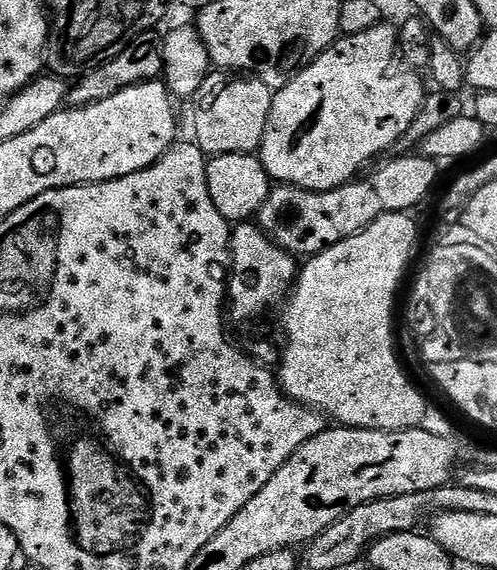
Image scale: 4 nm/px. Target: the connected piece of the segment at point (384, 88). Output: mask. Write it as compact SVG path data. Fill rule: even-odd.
M380 21L373 29L365 29L365 33L336 39L334 45L325 49L304 71L298 71L274 92L261 148L263 167L272 180L304 187L306 191L331 191L352 182L370 159L394 148L401 133L413 125L413 117L417 117L425 98L423 83L414 70L391 71L395 59L397 61L398 46L396 28Z

